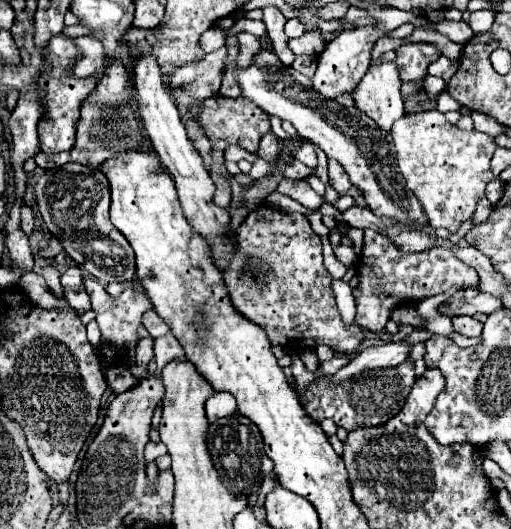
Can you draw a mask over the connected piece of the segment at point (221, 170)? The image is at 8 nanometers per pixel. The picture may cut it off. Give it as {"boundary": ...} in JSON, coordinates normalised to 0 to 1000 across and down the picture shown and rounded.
{"boundary":[[[464,181],[464,185],[425,185],[421,197],[409,193],[409,200],[397,204],[397,219],[393,219],[393,238],[401,242],[405,250],[405,261],[413,265],[413,276],[417,276],[417,321],[413,321],[413,333],[417,333],[417,344],[425,352],[425,363],[421,363],[421,386],[432,389],[432,393],[448,393],[448,382],[452,382],[452,355],[448,355],[448,344],[444,344],[444,321],[436,314],[436,284],[448,276],[448,272],[464,272],[487,287],[503,287],[507,280],[507,268],[511,261],[530,246],[526,238],[526,219],[523,212],[515,212],[507,200],[499,200],[491,189],[483,189],[479,181]]]}

